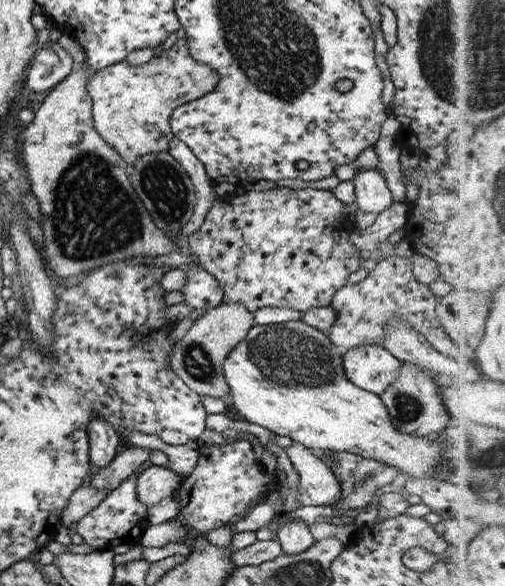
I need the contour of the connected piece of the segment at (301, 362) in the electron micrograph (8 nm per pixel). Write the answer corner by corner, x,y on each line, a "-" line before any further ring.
295,320
253,325
224,358
221,367
228,385
228,401
246,422
258,424
280,436
288,436
293,442
314,452
344,451
353,458
379,460
389,467
396,467
408,479
434,479
433,472
443,452
441,442
437,442
435,436
412,436
407,432
398,432
391,425
379,395
352,384
345,376
341,363
341,355
323,331

